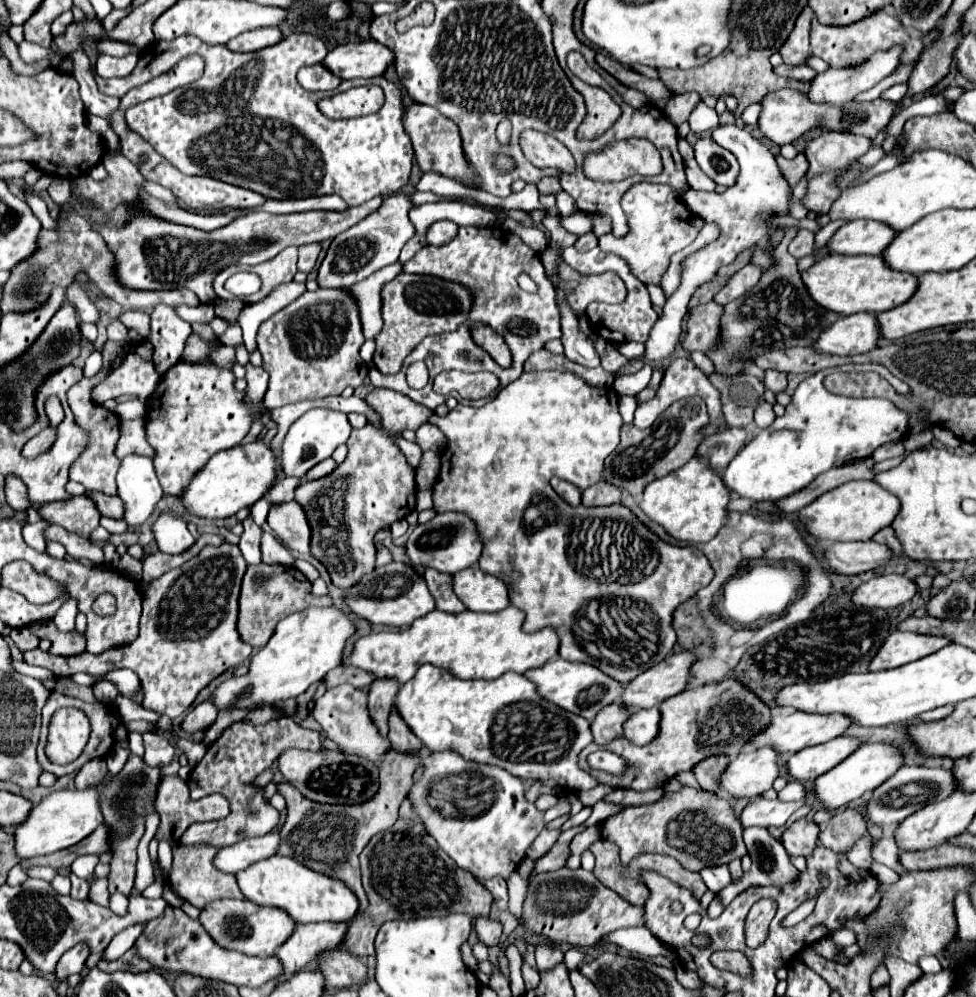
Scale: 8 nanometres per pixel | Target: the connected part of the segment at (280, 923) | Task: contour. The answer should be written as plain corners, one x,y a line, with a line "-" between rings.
219,899
209,903
205,909
201,909
199,921
219,947
261,957
273,955
277,947
281,947
281,943
285,943
285,939
289,939
289,935
295,931
295,921
287,915
287,911
277,907
261,907
257,903
239,899

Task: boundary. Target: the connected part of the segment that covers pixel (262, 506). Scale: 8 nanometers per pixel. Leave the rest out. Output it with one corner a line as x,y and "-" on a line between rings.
263,497
259,499
253,507
251,507
251,513
253,513
253,521
261,527
265,523
265,517
267,517
267,511
269,511
269,497

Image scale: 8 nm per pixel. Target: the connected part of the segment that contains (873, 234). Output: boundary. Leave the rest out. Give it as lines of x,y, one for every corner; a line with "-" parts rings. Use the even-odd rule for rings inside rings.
855,219
835,231
829,249
843,255
881,255
895,237
897,231
885,223

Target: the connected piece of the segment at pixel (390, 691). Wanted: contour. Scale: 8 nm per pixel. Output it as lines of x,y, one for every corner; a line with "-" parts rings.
375,679
369,689
369,713
373,715
377,727
381,727
379,731
383,735
387,735
387,717
397,691
399,691
397,679

